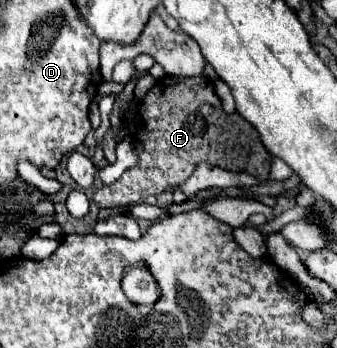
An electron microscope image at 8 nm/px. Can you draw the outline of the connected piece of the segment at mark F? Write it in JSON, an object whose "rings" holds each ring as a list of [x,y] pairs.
{"rings":[[[164,76],[162,80],[156,82],[156,86],[146,94],[144,102],[138,104],[140,110],[140,126],[136,130],[136,152],[140,156],[138,166],[126,170],[122,178],[118,178],[112,186],[106,186],[102,190],[94,190],[94,202],[100,208],[114,208],[114,206],[132,206],[138,204],[140,198],[146,196],[156,196],[162,194],[166,188],[184,184],[190,174],[194,172],[196,164],[206,160],[214,166],[226,168],[230,172],[248,172],[248,174],[258,174],[260,180],[268,178],[272,156],[264,148],[264,144],[258,138],[258,132],[248,120],[244,120],[240,114],[226,114],[222,108],[220,98],[214,92],[214,84],[206,76]]]}

